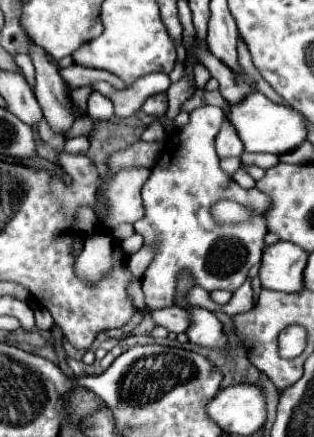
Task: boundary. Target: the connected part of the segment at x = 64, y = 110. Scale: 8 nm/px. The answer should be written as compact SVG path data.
M28 40L28 54L36 68L34 94L44 112L44 118L56 132L64 134L74 120L72 120L72 106L68 102L62 76L58 68L50 62L48 54L40 46L34 46L34 42L30 40Z

